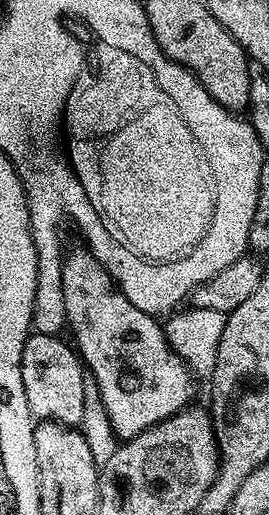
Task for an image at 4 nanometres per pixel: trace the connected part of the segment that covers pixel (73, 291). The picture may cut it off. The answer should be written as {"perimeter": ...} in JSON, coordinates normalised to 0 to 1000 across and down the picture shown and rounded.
{"perimeter":[[[290,478],[245,489],[227,530],[249,610],[245,633],[257,643],[264,635],[268,647],[279,649],[275,672],[346,746],[368,757],[368,779],[383,783],[416,833],[446,854],[468,856],[684,796],[721,777],[710,773],[725,767],[729,738],[695,703],[628,670],[621,645],[599,633],[595,621],[509,600],[509,592],[494,592],[494,584],[480,584],[480,577],[450,569],[390,515],[353,503],[349,491],[320,478]]]}

